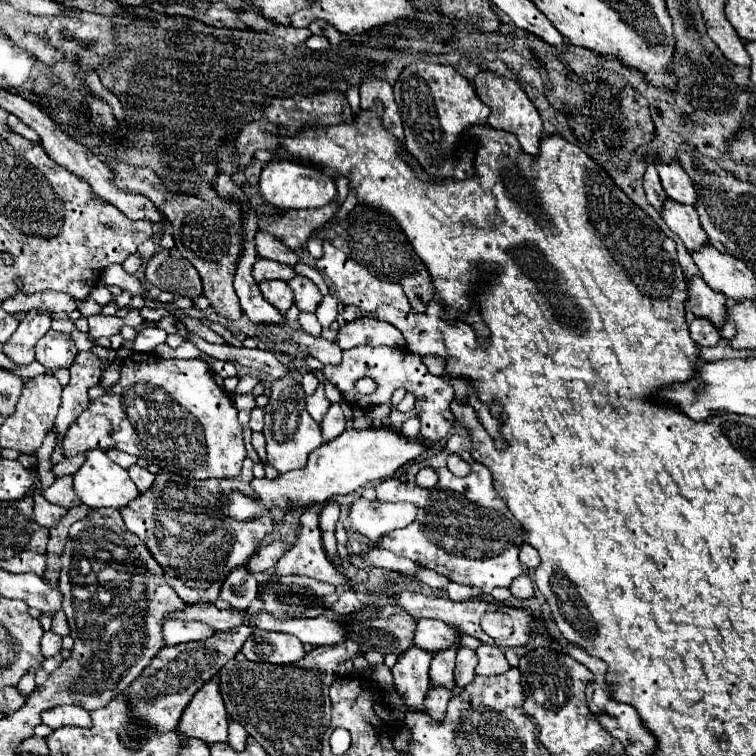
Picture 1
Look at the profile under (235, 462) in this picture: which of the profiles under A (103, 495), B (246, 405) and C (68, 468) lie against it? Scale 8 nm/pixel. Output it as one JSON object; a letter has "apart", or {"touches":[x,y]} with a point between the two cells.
{"A":{"touches":[96,447]},"B":{"touches":[237,412]},"C":{"touches":[76,454]}}

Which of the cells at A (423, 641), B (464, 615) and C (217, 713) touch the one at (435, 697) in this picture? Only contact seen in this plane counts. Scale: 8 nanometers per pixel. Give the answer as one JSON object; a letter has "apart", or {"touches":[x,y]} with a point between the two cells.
{"A":"apart","B":"apart","C":"apart"}

